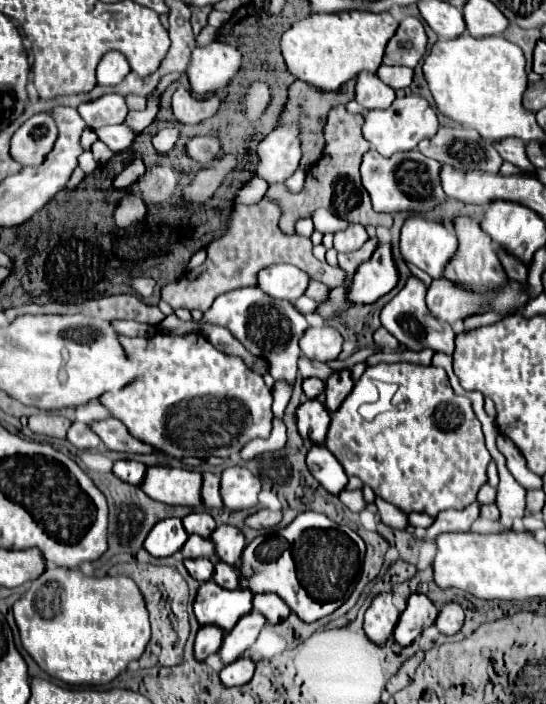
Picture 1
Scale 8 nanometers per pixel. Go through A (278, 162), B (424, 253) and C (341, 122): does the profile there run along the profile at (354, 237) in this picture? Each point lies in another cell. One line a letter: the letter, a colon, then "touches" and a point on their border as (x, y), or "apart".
A: apart
B: apart
C: touches (357, 223)

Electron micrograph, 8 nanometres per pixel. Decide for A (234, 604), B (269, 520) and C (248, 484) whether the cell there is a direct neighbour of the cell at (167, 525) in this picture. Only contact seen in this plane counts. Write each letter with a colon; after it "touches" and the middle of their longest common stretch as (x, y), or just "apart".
A: apart
B: apart
C: apart

